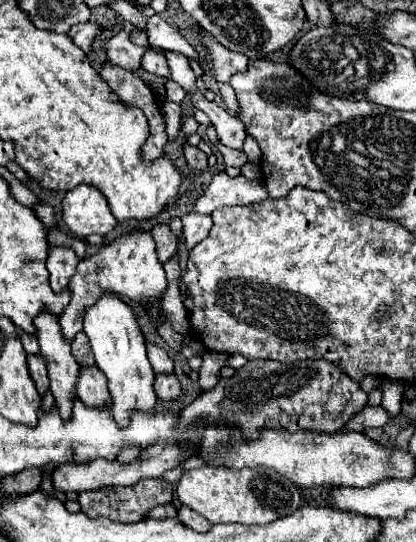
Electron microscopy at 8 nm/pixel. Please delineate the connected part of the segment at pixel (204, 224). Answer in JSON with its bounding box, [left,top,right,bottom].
[182,213,212,249]

